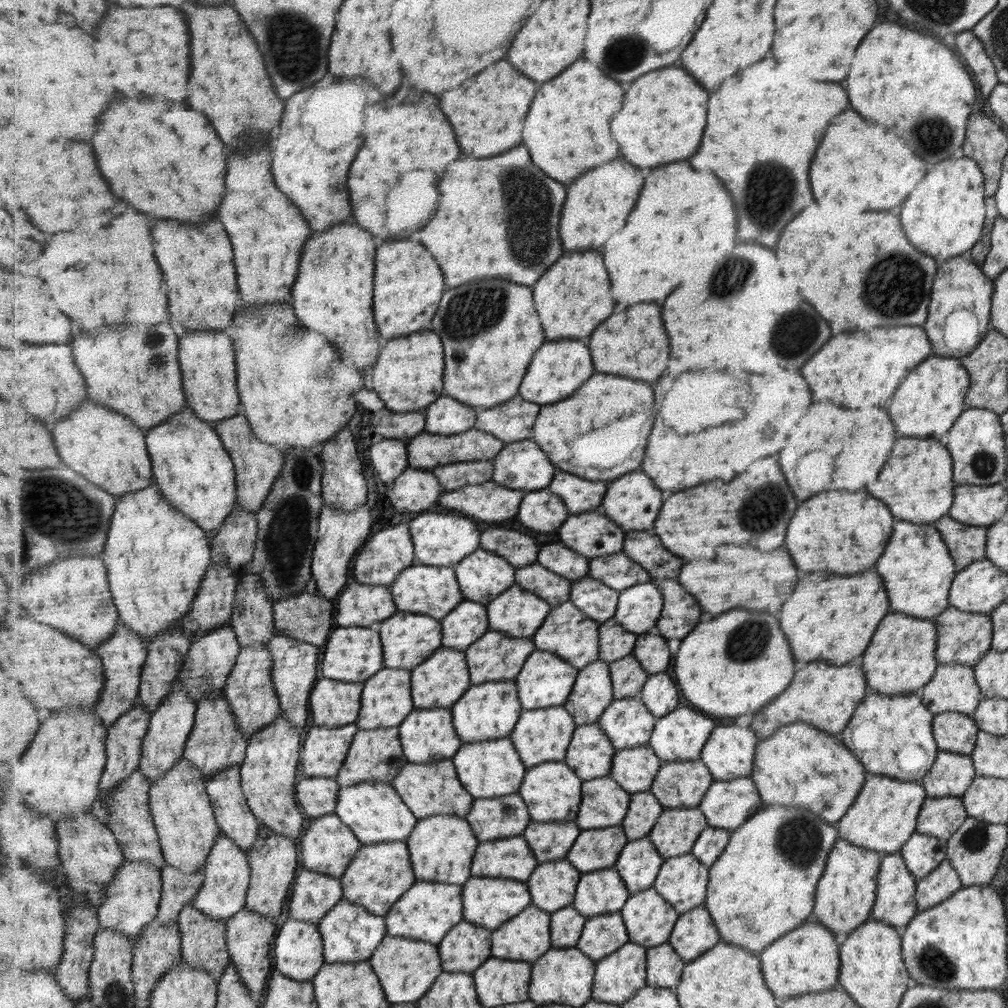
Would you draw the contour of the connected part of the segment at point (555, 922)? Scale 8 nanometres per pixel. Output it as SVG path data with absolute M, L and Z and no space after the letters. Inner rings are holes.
M573 905L552 913L552 946L561 949L576 947L587 919Z

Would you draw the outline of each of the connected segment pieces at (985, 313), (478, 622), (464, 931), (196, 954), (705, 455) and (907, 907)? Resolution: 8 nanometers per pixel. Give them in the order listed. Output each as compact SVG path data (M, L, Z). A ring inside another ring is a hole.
M958 255L938 262L937 266L926 308L926 319L921 327L931 345L930 356L958 359L969 354L990 329L992 280L983 275L981 268L969 257ZM960 308L967 310L971 316L953 316L953 312Z
M475 602L459 604L441 624L445 628L443 646L467 650L489 631L488 608Z
M461 921L440 942L440 955L447 972L474 973L492 956L492 931Z
M188 904L187 908L181 911L180 918L177 921L181 929L182 958L184 958L184 962L189 966L206 970L211 976L220 981L226 968L231 963L227 941L227 922L215 920L203 914L194 907L194 904Z
M795 356L795 368L749 368L745 366L743 372L749 374L749 384L753 386L753 392L729 392L731 398L739 398L739 406L747 410L747 418L739 420L737 424L723 424L717 428L703 430L701 434L689 434L679 436L673 428L671 432L665 432L663 418L657 412L657 424L653 428L653 436L649 438L649 448L645 454L643 472L653 478L653 482L661 490L681 492L699 484L709 484L713 480L733 480L737 474L745 472L749 464L753 464L759 458L773 456L781 452L787 444L787 434L795 428L795 424L805 414L809 400L809 390L803 382L801 364L804 357ZM767 378L781 378L781 384L767 384Z
M898 852L882 854L870 918L893 927L907 924L917 911L915 881Z

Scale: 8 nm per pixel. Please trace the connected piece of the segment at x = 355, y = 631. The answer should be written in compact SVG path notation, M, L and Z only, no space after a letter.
M337 628L331 632L325 647L319 668L320 676L343 682L365 683L383 668L383 646L379 632L369 628Z

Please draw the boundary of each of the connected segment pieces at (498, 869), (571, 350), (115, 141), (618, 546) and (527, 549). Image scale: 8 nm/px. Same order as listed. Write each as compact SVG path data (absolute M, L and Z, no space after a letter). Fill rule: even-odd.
M521 836L480 842L472 864L472 876L511 878L528 882L539 861Z
M559 340L559 342L545 342L541 352L533 358L529 368L529 376L525 376L521 386L521 396L525 400L533 401L541 406L551 405L553 402L569 398L575 390L583 387L583 382L595 374L591 352L585 344L577 340Z
M147 96L143 100L123 98L115 108L105 112L101 124L97 124L97 136L93 142L97 148L101 172L109 180L113 192L137 210L153 218L171 218L185 224L207 222L217 212L225 194L227 152L225 144L203 112L189 110L183 102L171 102L159 96Z
M601 509L569 515L561 525L561 543L590 560L624 550L627 532Z
M491 528L481 536L481 548L505 558L517 566L529 566L538 562L541 545L535 538L517 530Z

